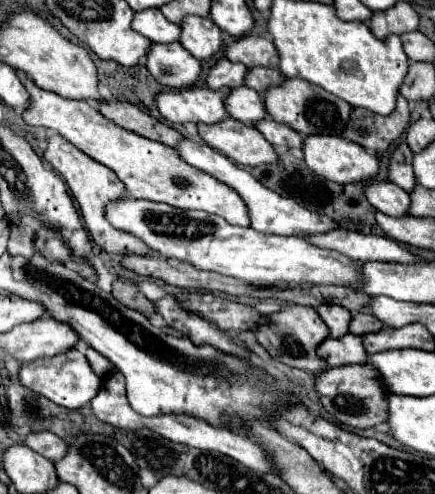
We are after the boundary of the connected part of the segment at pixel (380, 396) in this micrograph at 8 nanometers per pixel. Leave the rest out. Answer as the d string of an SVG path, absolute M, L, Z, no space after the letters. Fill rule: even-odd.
M351 364L339 368L327 368L315 382L317 392L325 410L337 418L337 422L353 428L373 428L387 422L387 388L383 382L367 368L367 364Z

